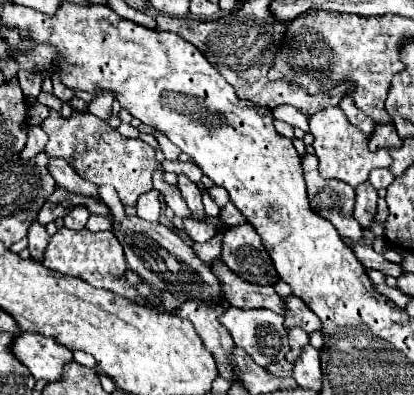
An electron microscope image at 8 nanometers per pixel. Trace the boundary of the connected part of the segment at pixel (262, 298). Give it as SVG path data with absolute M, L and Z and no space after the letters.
M221 259L213 261L211 271L219 279L223 287L225 299L239 309L271 309L275 313L285 313L283 299L275 293L271 285L253 285L241 277L237 277Z

